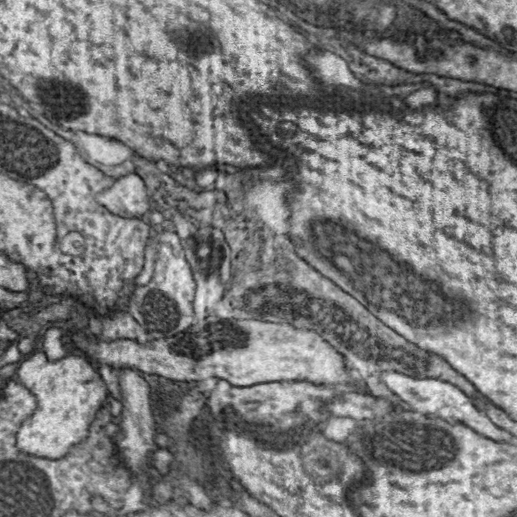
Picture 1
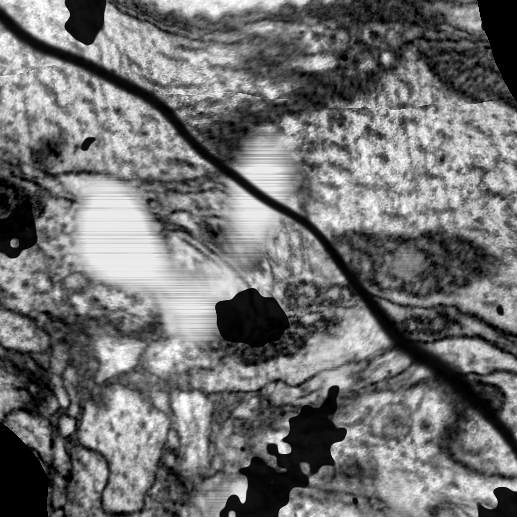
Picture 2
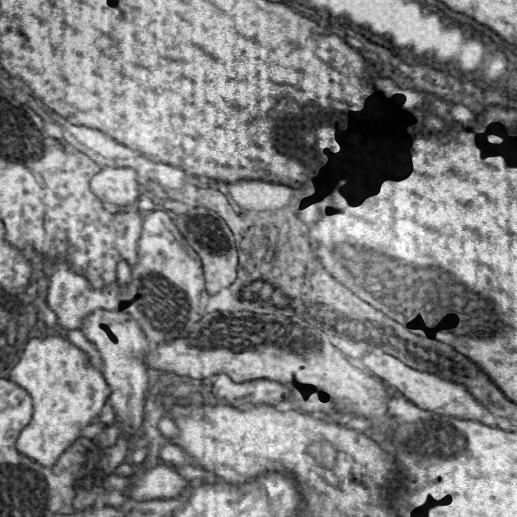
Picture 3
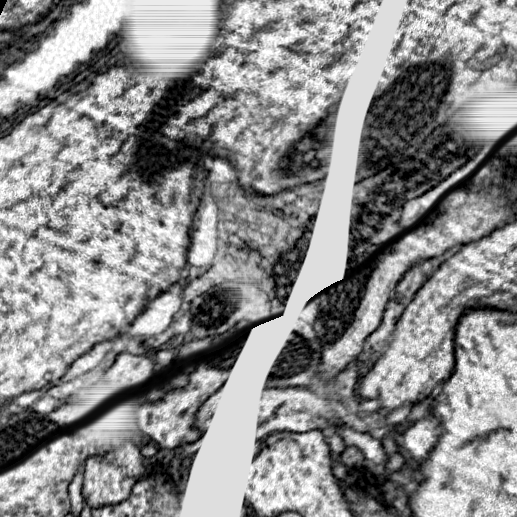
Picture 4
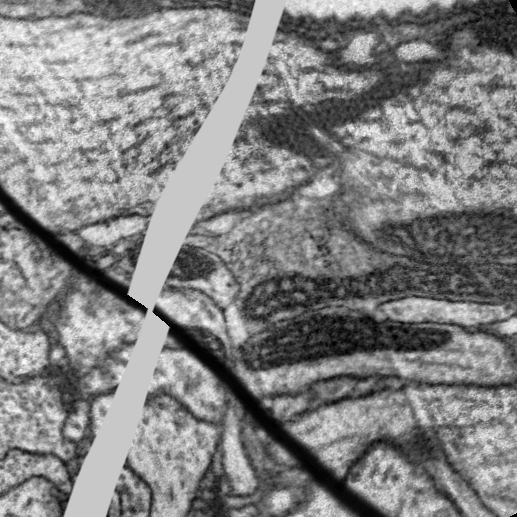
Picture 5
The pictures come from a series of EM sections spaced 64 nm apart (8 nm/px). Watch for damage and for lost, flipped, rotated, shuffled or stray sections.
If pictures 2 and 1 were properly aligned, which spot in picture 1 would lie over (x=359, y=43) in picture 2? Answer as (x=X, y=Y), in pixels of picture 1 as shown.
(x=424, y=86)

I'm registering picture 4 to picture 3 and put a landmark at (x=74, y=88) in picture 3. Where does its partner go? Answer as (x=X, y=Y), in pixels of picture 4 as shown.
(x=21, y=363)

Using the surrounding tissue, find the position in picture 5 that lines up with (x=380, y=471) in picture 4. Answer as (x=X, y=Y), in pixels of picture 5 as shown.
(x=236, y=509)

